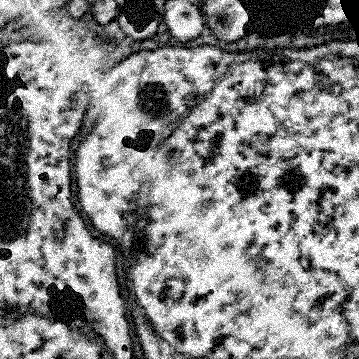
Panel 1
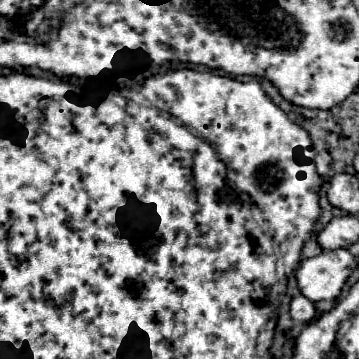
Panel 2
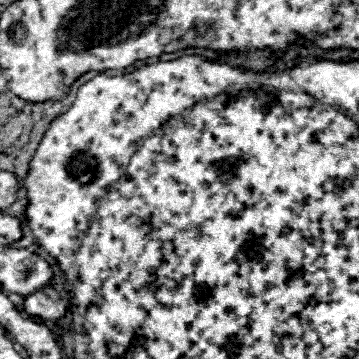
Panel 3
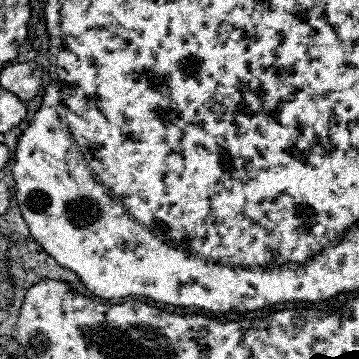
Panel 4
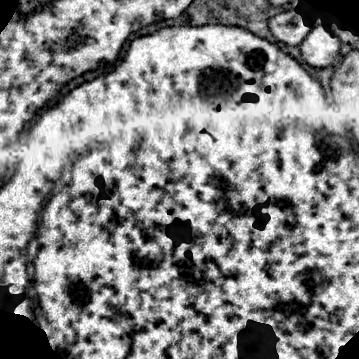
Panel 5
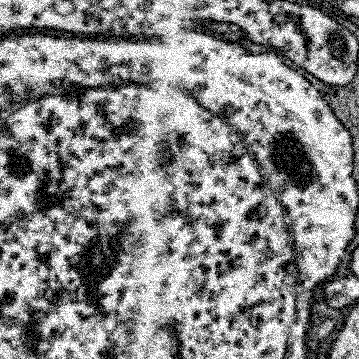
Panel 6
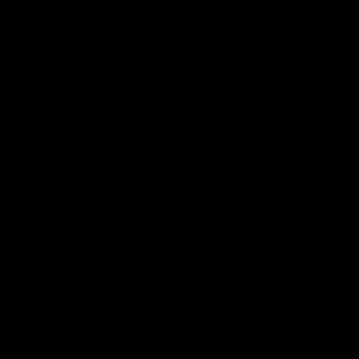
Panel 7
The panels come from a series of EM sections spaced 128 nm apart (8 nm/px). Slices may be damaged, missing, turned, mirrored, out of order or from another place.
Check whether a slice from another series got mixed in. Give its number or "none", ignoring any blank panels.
none

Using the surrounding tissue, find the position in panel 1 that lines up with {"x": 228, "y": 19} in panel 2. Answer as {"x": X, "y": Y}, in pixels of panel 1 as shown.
{"x": 16, "y": 189}

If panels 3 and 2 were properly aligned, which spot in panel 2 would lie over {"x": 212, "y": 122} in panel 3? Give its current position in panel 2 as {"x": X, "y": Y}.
{"x": 146, "y": 122}

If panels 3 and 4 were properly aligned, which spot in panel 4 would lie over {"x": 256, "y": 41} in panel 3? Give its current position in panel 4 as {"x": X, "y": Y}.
{"x": 275, "y": 306}

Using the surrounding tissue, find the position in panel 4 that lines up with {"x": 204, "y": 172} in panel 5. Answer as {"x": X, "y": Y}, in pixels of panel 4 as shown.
{"x": 163, "y": 171}

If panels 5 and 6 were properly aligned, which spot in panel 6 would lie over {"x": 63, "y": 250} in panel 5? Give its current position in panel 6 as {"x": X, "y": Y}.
{"x": 50, "y": 126}

